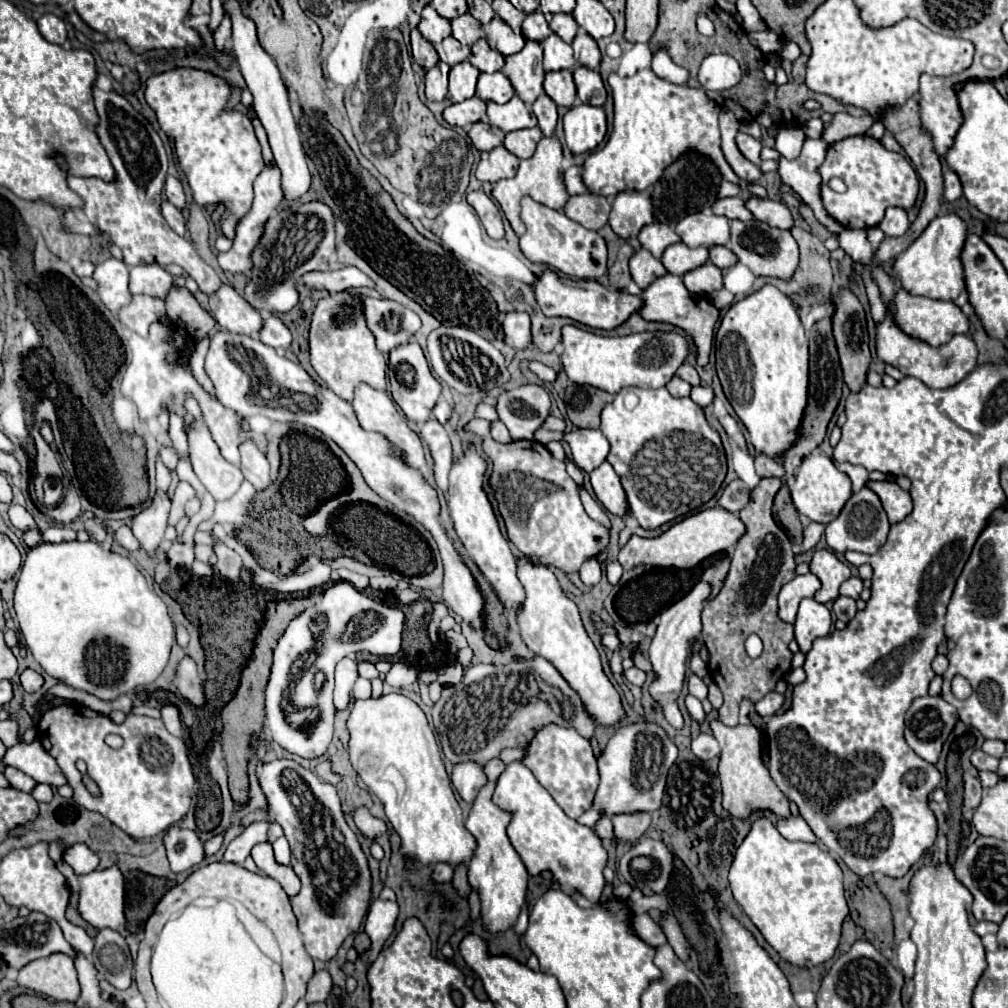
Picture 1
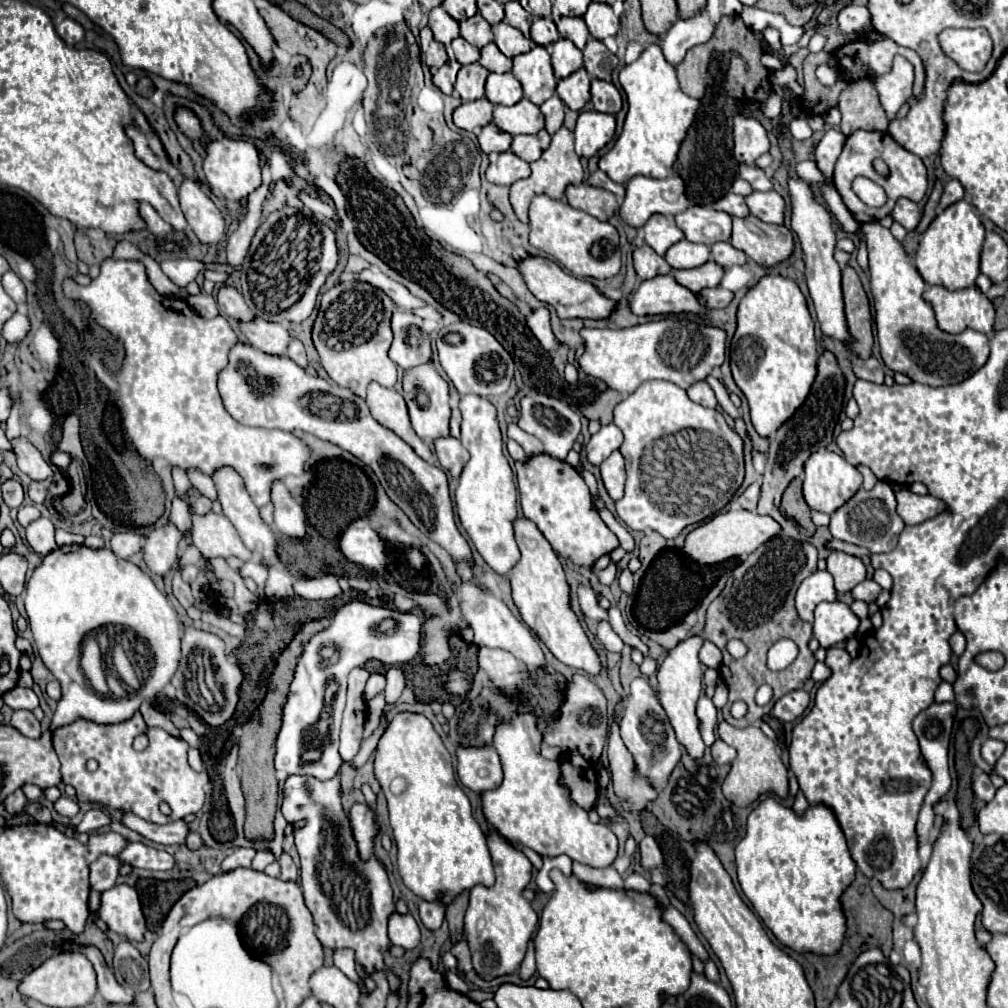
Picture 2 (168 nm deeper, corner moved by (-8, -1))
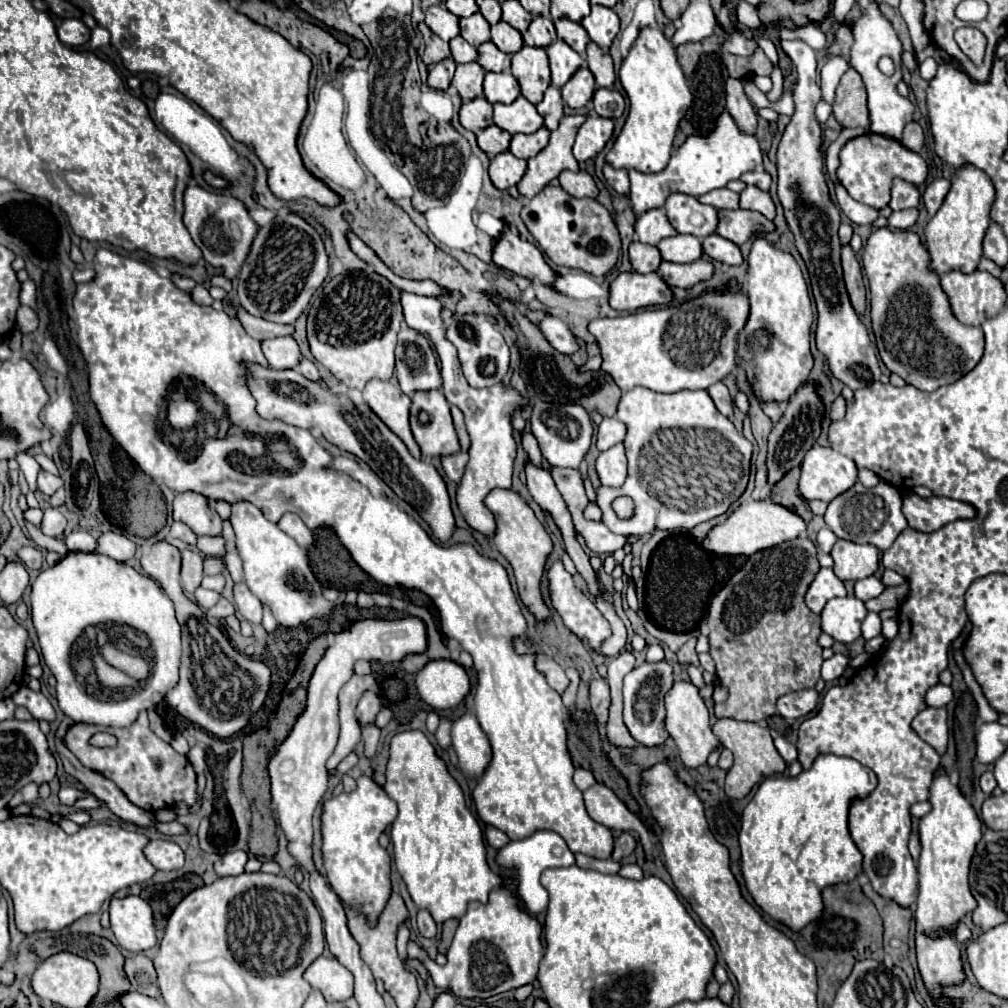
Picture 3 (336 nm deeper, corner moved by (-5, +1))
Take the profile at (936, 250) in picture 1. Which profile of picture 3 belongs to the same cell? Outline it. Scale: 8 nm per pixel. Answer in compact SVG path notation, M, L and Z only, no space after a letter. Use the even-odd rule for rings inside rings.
M965 166L955 172L949 194L943 200L939 212L925 226L925 244L929 252L929 268L935 274L945 274L949 270L975 272L981 260L981 242L989 226L989 210L995 198L995 188L985 172L973 166Z

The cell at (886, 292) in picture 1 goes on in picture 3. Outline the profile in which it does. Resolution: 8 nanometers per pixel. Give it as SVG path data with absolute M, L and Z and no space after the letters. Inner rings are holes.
M877 228L871 232L863 250L863 268L869 280L871 292L871 320L877 338L877 348L885 366L899 374L907 384L919 390L937 390L939 386L953 384L967 372L971 372L983 356L983 330L961 324L947 302L939 286L937 274L929 270L929 254L921 246L919 236L907 230L895 232L891 228Z

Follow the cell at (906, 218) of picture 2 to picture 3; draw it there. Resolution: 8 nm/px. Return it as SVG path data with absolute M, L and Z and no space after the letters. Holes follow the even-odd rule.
M893 180L893 188L891 188L891 210L897 212L897 210L907 210L907 208L917 208L919 204L919 190L905 182L905 180Z

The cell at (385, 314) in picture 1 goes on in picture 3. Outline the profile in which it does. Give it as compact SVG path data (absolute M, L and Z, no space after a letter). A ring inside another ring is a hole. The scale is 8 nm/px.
M403 324L395 348L397 378L405 394L441 386L441 374L427 336Z

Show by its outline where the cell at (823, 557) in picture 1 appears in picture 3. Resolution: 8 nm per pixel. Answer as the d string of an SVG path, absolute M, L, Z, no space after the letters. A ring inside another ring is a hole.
M837 540L831 550L833 572L839 580L861 580L871 576L879 566L879 550L871 544L855 544L849 540Z

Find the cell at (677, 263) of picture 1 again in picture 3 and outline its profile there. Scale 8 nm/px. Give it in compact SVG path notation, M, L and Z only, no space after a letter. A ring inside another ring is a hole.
M677 234L673 238L665 238L657 244L663 260L667 262L695 262L703 254L701 240L691 234Z

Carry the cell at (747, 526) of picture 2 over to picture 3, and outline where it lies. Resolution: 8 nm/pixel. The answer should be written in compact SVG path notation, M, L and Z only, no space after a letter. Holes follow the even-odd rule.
M743 493L741 497L745 497L744 502L739 505L735 512L729 514L729 518L717 526L713 526L705 540L703 540L703 548L707 552L717 552L719 556L737 556L737 554L745 554L751 556L759 550L771 548L775 544L781 544L785 540L793 540L799 536L799 532L803 532L807 528L807 524L791 510L771 502L771 500L753 500L747 493Z

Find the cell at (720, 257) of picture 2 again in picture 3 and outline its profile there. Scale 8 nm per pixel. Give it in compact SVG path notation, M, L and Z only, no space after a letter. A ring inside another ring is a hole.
M711 234L703 240L703 250L713 258L713 260L719 260L719 262L725 262L725 264L735 264L739 266L743 262L743 256L741 256L741 250L737 244L717 236L717 234Z

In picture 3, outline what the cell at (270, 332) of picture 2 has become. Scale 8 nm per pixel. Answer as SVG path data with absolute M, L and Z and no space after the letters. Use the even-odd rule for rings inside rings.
M277 336L273 340L261 340L261 348L271 368L283 370L283 368L295 368L299 364L301 352L299 352L297 342L291 336Z

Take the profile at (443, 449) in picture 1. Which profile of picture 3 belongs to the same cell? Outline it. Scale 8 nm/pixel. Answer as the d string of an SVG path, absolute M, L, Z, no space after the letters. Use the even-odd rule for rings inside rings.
M459 450L459 452L455 452L453 456L443 456L443 458L441 458L441 464L443 464L445 474L447 474L453 482L459 482L461 476L463 476L463 468L465 468L467 460L469 460L469 454L463 452L463 450Z

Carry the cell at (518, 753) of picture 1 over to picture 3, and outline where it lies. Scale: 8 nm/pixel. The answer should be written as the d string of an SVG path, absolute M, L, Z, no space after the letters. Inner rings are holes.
M463 714L453 722L453 748L459 758L459 768L467 778L481 778L485 764L491 760L491 746L473 714Z

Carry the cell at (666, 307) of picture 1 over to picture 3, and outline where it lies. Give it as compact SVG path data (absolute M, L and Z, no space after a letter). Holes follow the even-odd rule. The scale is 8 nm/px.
M625 272L611 282L609 304L619 312L633 312L637 308L649 306L665 306L671 300L673 292L657 272Z

